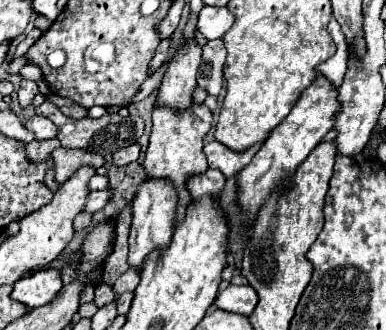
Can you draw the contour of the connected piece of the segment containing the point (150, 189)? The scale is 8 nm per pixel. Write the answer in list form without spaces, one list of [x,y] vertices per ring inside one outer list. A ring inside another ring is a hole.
[[[146,179],[140,189],[136,191],[136,197],[132,201],[134,215],[132,215],[132,229],[130,229],[130,255],[128,265],[134,269],[142,269],[146,257],[154,251],[164,251],[170,245],[172,233],[174,233],[174,211],[176,211],[176,191],[168,181],[150,181]]]

